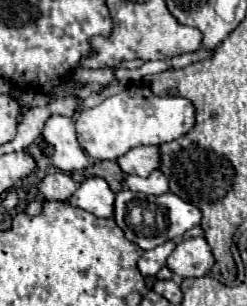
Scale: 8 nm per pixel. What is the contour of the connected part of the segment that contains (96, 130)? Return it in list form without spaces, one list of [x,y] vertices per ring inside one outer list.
[[[129,86],[95,108],[83,108],[77,118],[77,140],[87,156],[95,160],[117,160],[129,148],[163,144],[189,132],[195,124],[193,104],[179,96],[155,96],[143,86]]]

